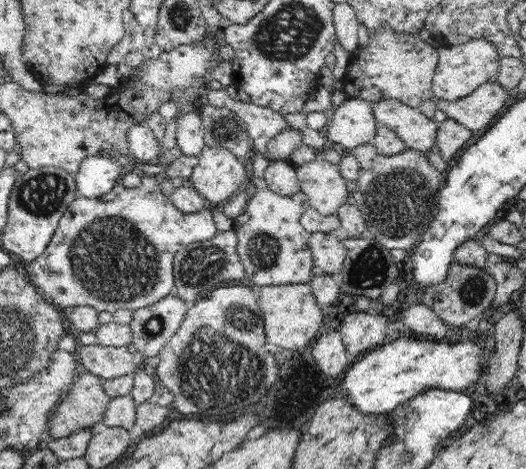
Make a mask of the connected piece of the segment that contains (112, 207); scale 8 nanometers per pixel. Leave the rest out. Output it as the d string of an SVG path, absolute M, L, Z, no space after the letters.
M154 178L142 179L141 185L133 188L124 186L123 183L115 185L114 189L106 195L95 198L84 198L78 196L64 213L63 218L59 221L58 227L48 244L48 247L41 253L36 259L27 262L21 267L22 272L26 277L36 286L38 293L48 301L50 304L56 305L56 307L78 307L82 305L89 305L95 307L99 312L110 311L115 312L124 310L137 310L140 308L148 307L155 304L157 301L164 299L167 295L173 294L175 289L173 263L176 252L191 243L197 241L204 241L216 237L219 232L214 222L214 207L207 206L202 211L196 213L184 213L181 212L171 200L171 196L166 196L160 189L159 182Z

